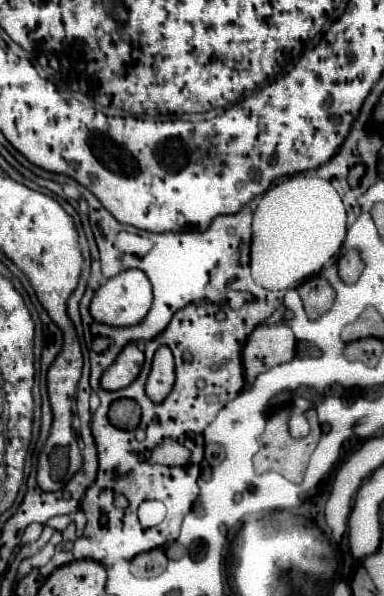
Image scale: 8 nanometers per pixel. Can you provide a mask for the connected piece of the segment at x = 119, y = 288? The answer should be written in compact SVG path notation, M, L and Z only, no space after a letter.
M126 269L102 283L98 291L94 293L94 299L90 303L90 313L98 323L106 323L112 327L130 327L138 325L152 305L152 287L144 271L140 269Z

